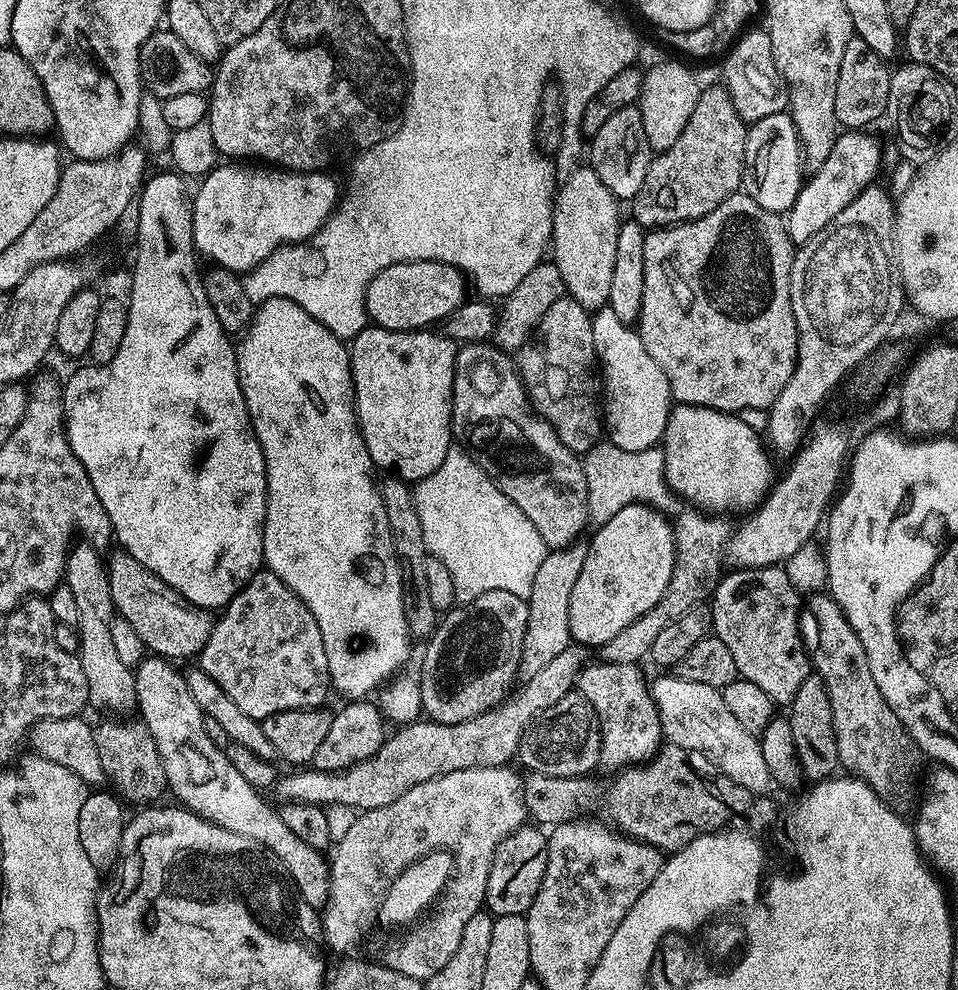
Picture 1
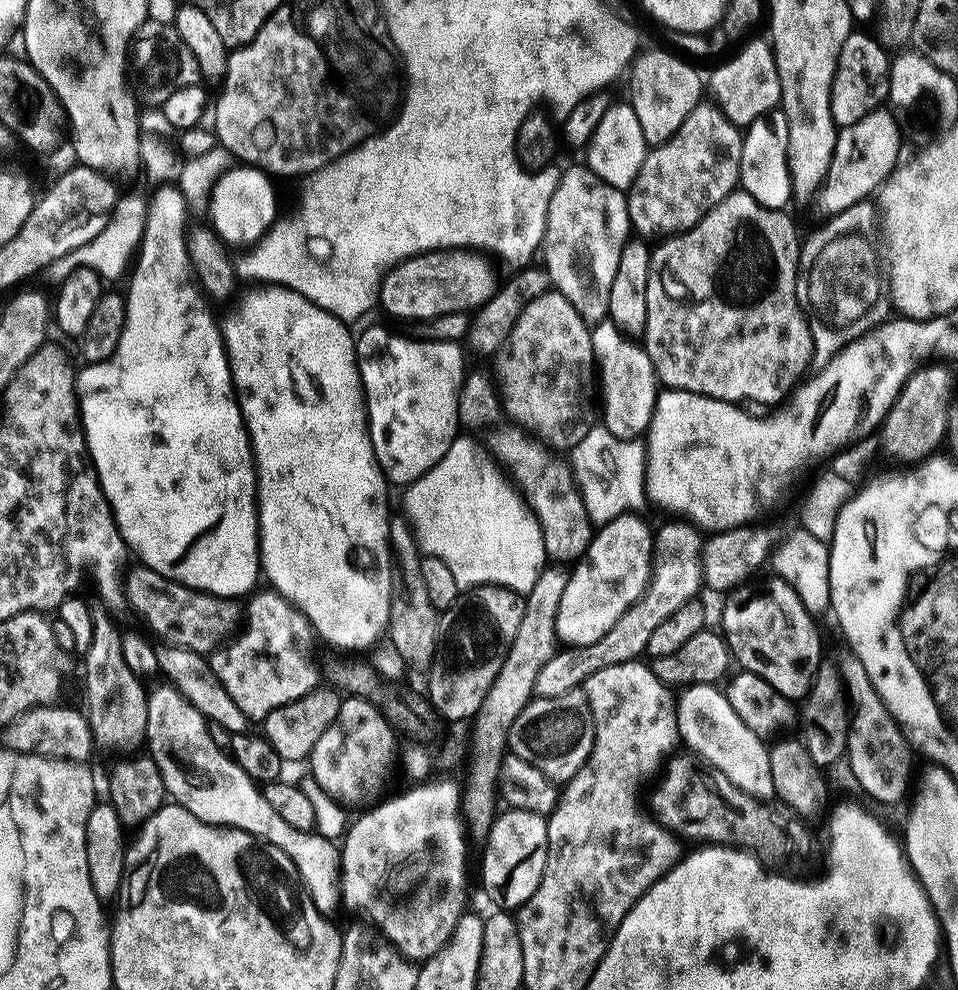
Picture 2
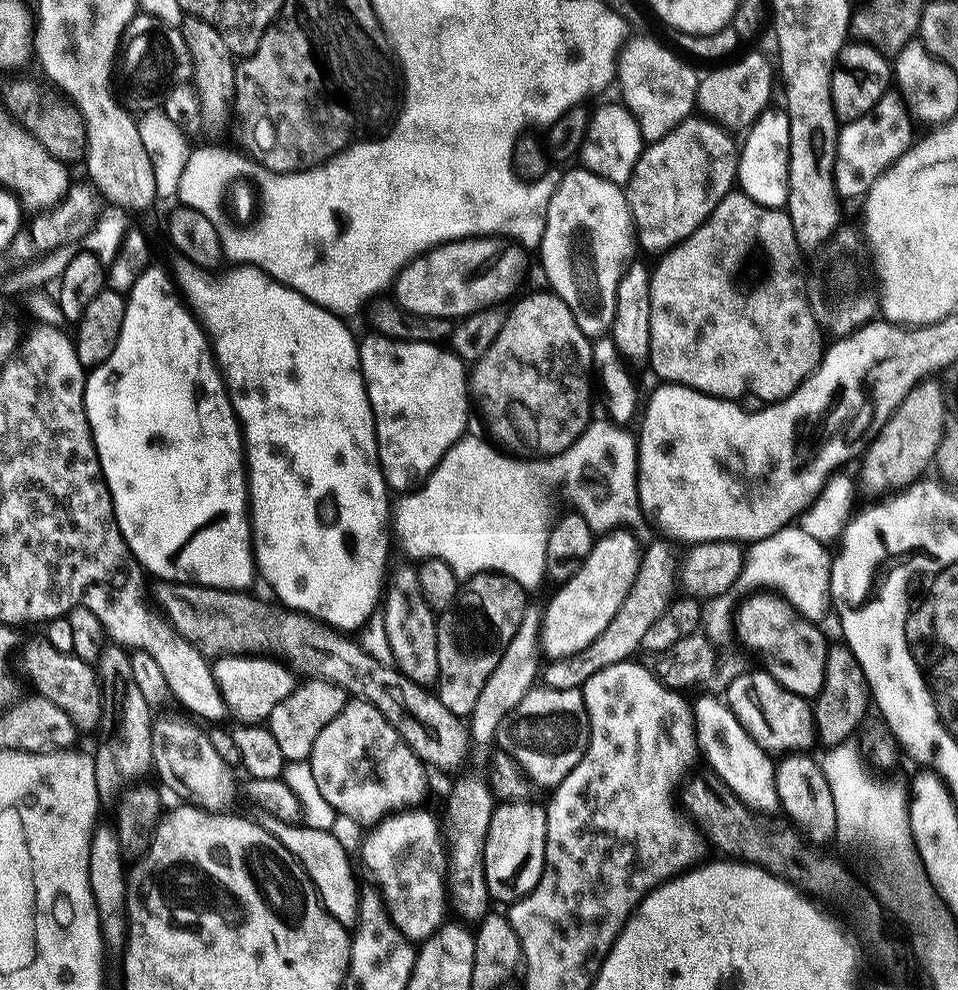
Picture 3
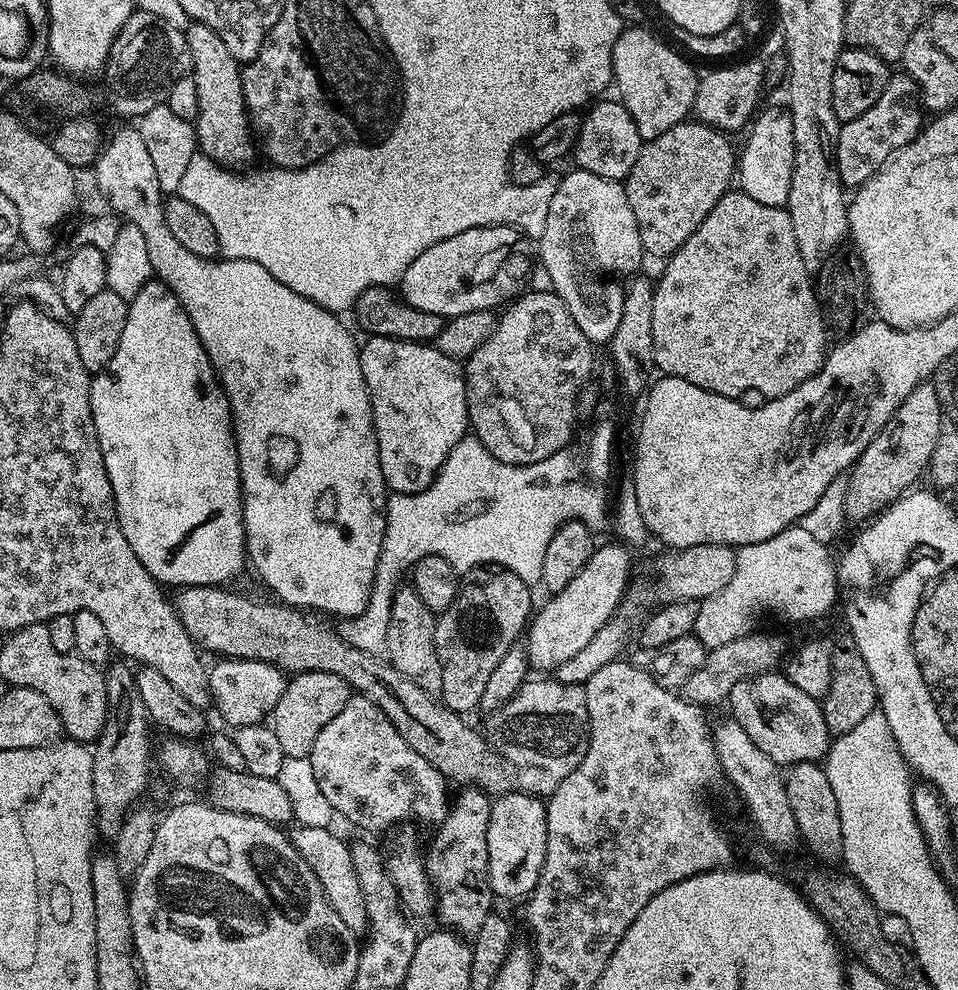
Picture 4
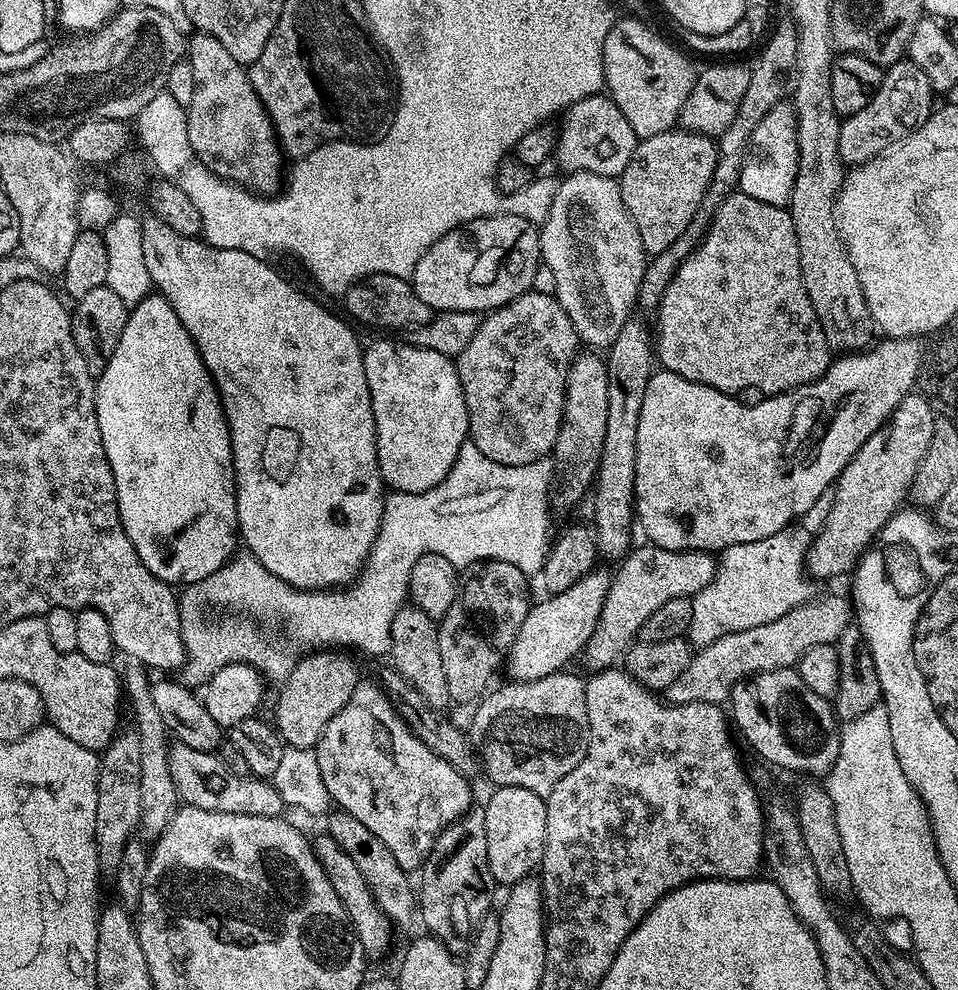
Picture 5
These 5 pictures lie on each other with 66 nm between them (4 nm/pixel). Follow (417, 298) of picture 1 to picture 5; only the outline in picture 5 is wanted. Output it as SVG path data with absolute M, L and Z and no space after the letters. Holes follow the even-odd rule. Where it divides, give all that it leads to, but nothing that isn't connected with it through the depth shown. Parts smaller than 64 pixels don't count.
M497 214L483 216L477 220L466 222L454 230L450 230L426 254L420 256L417 264L412 266L410 283L414 294L432 308L433 313L467 312L487 313L494 308L501 308L510 303L516 296L529 291L536 280L536 271L541 271L542 257L540 255L540 233L537 225L521 216Z

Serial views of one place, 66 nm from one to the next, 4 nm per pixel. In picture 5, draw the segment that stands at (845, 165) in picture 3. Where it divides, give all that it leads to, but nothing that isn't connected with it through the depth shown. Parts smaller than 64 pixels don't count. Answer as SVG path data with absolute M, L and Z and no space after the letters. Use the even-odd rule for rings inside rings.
M905 58L899 60L897 64L891 65L890 74L885 75L884 81L872 95L872 100L866 106L862 106L862 110L858 110L858 114L843 117L838 134L838 150L840 159L845 165L859 166L875 160L891 144L897 144L899 140L908 135L909 125L906 126L900 121L900 116L896 113L896 104L892 101L892 91L895 90L896 84L904 84L905 90L916 99L912 104L912 108L916 112L922 111L924 104L928 104L934 99L933 90L928 85L926 74L922 74L922 70L918 70L912 60Z

